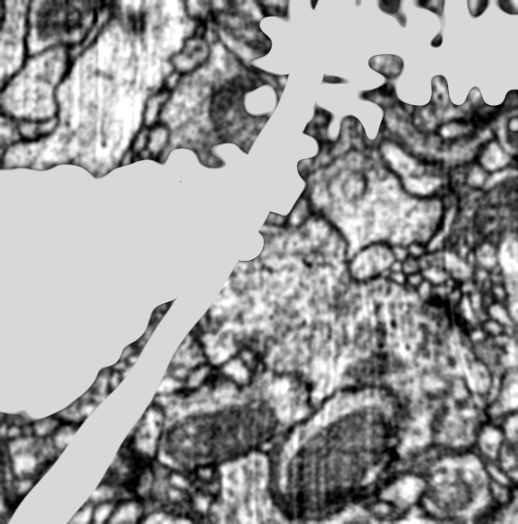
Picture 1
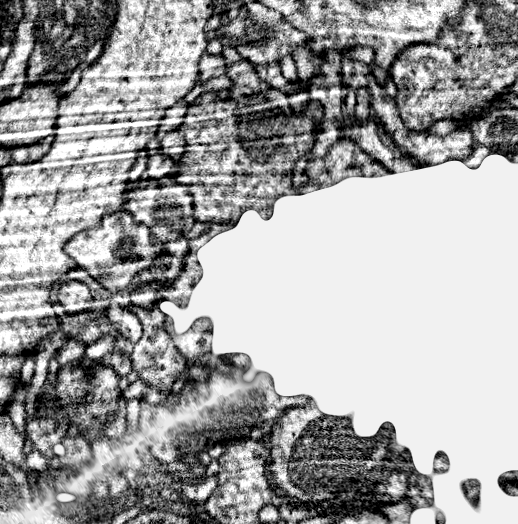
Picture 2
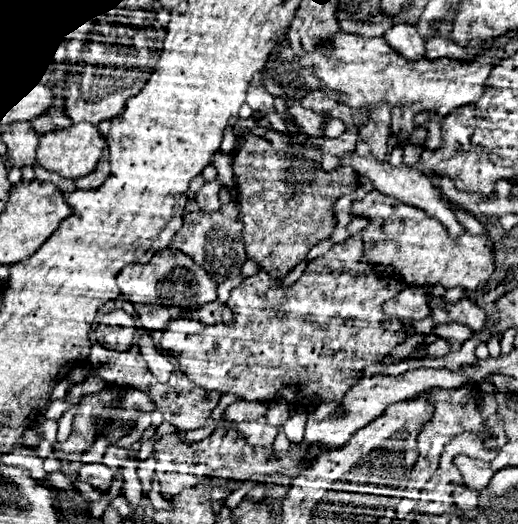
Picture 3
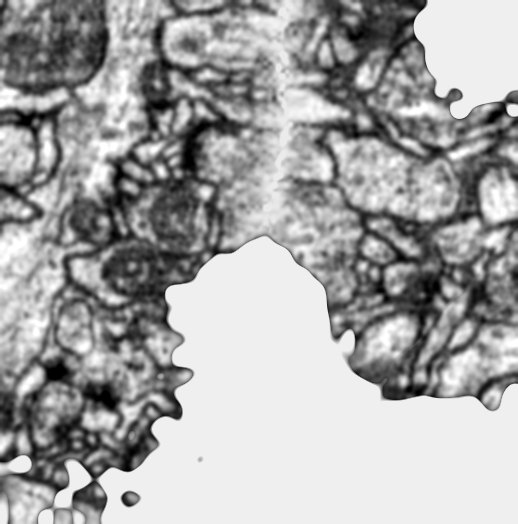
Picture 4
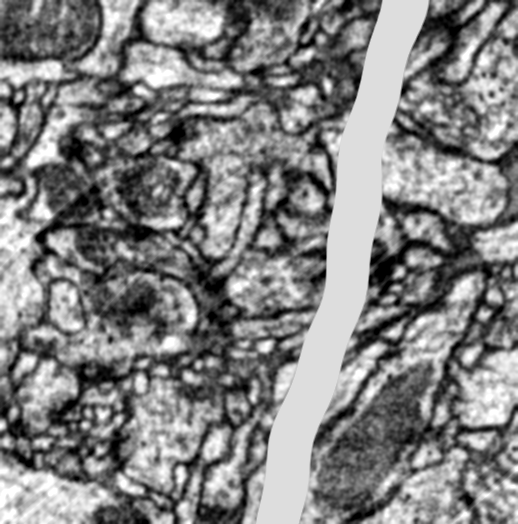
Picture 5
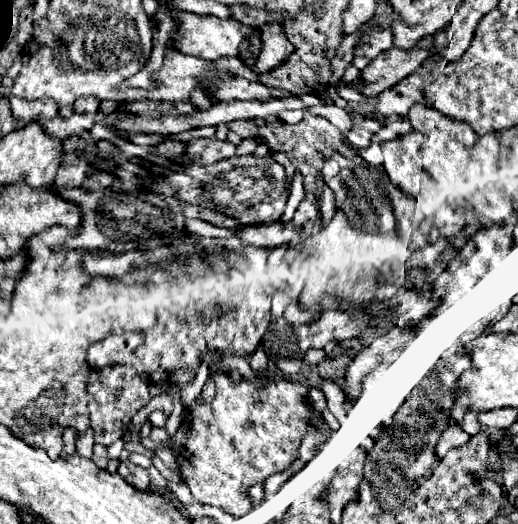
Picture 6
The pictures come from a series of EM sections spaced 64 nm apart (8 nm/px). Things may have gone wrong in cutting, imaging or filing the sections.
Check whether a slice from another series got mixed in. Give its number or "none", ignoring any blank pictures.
none

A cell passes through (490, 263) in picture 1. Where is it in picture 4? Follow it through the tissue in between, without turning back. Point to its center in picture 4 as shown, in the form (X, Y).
(459, 243)

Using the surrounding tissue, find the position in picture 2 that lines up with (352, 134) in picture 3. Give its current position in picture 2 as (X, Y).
(307, 72)

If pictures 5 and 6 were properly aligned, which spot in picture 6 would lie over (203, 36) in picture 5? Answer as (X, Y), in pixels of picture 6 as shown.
(249, 56)

